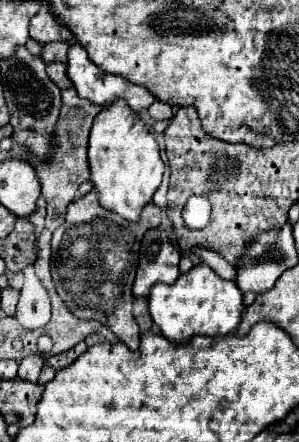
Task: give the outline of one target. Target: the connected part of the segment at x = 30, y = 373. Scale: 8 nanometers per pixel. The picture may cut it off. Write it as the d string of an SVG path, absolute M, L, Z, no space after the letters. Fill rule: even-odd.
M27 356L19 362L19 372L17 376L21 380L27 380L27 382L37 382L39 380L39 372L41 372L41 366L43 366L43 358L41 356Z

